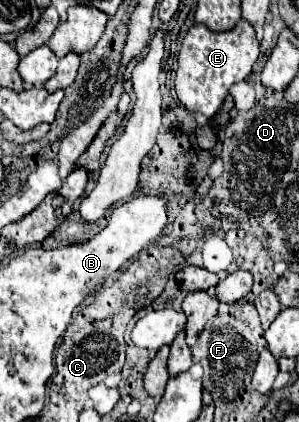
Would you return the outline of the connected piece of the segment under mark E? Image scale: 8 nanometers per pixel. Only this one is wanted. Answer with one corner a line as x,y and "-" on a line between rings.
240,21
234,29
224,33
214,33
206,25
192,25
178,53
176,93
180,103
188,111
202,113
212,119
220,111
228,89
252,73
252,65
256,63
258,55
260,43
248,21

